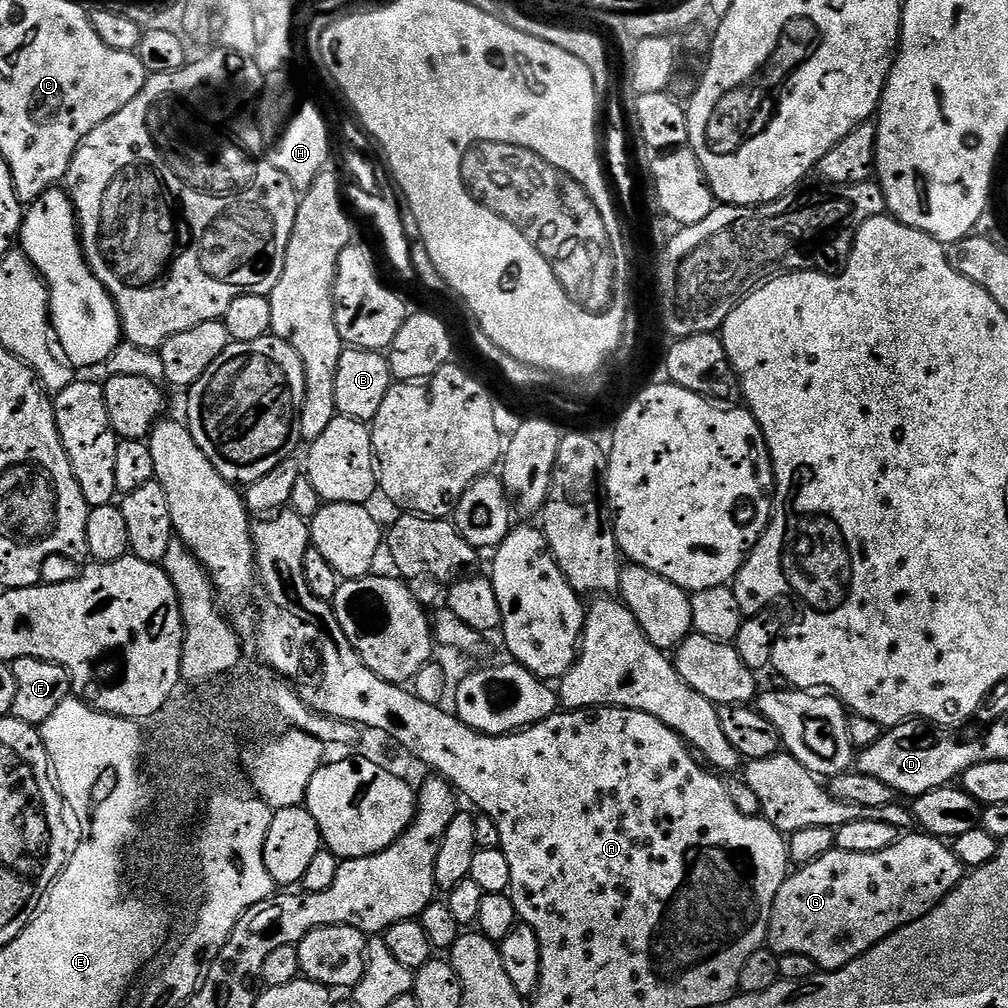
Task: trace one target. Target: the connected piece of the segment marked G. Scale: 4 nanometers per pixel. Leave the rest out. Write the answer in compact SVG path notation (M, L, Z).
M927 834L901 835L894 846L878 854L846 854L839 850L827 852L814 862L797 867L785 880L770 914L767 947L777 956L806 954L817 969L844 968L878 942L892 936L910 922L922 918L932 908L938 907L956 889L966 875L955 851L943 839Z

